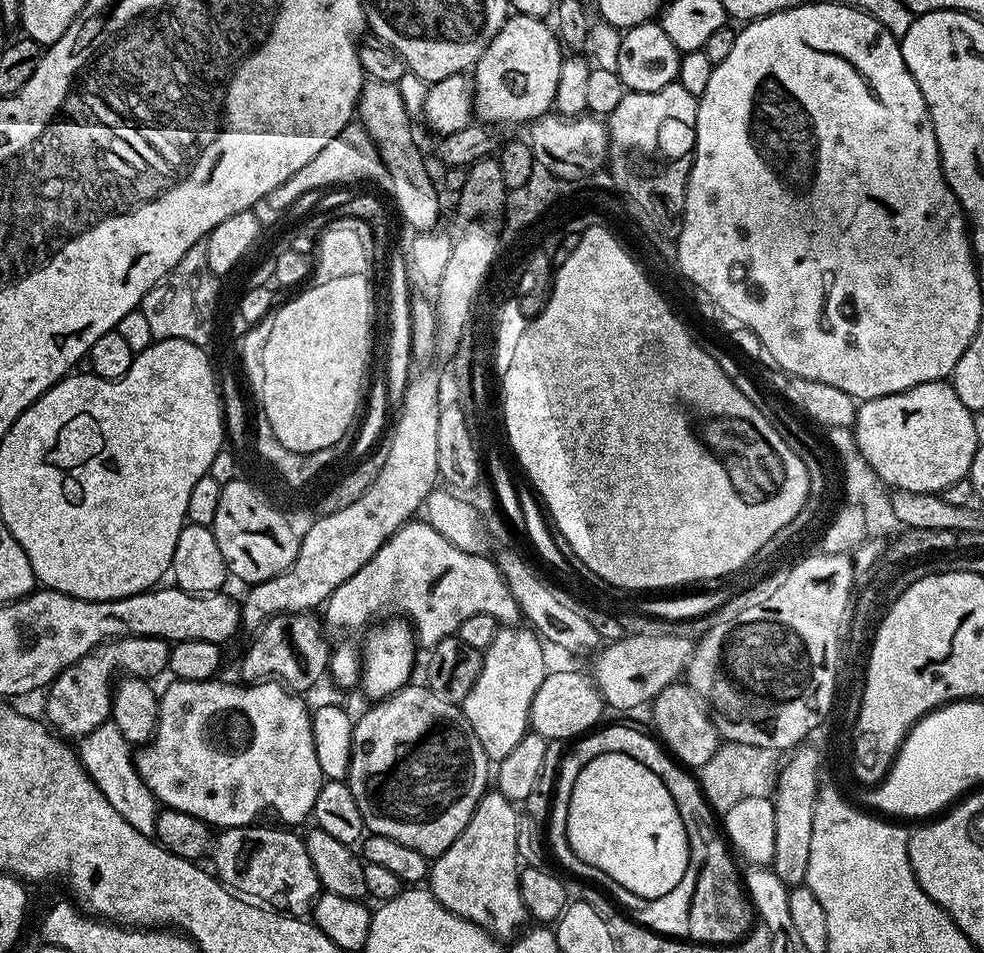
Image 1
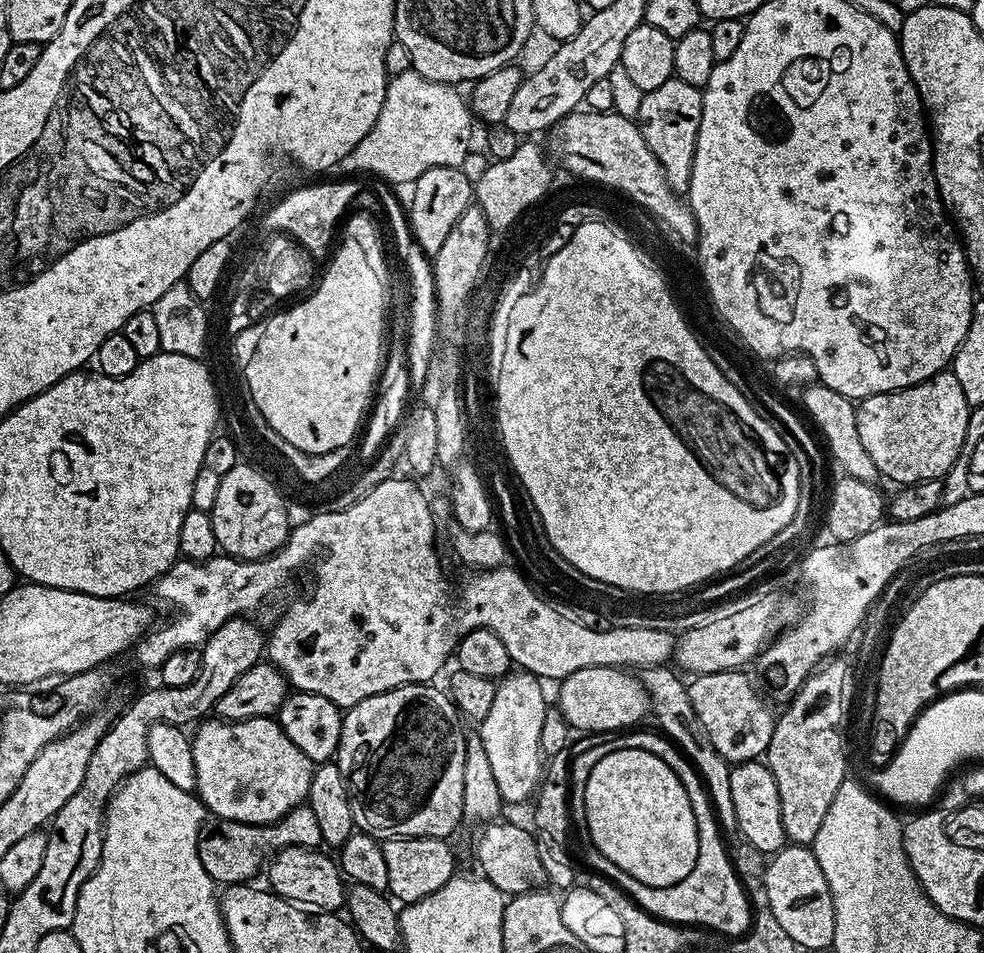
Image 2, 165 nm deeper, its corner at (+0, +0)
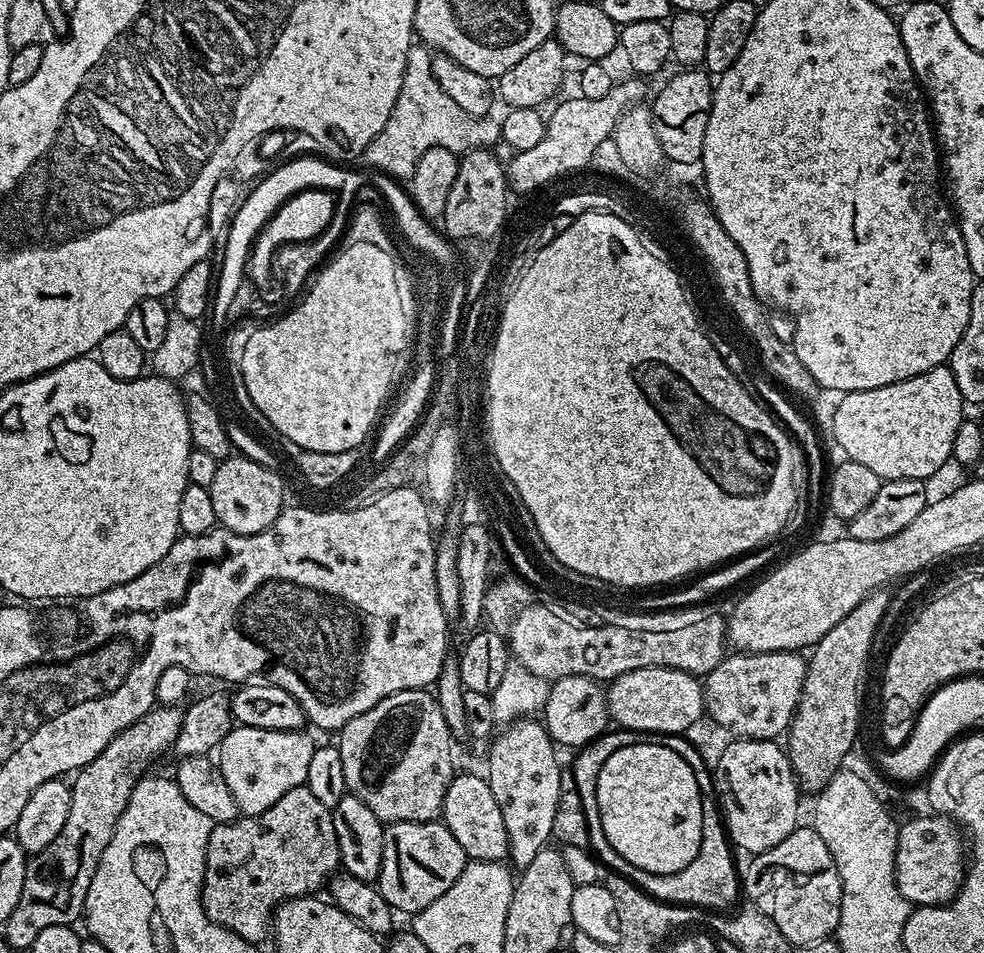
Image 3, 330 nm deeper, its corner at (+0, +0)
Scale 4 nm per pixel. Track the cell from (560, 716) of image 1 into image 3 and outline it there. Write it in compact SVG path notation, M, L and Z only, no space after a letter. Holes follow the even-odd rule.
M643 668L630 670L607 685L608 714L624 728L632 732L660 732L659 734L687 733L694 722L698 722L705 715L704 685L697 677L689 672L674 670L673 668Z

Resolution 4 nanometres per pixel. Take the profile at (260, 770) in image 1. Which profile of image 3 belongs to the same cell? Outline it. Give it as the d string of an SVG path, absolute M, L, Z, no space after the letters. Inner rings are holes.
M233 727L218 749L218 763L234 802L238 802L241 813L245 816L262 814L286 790L294 790L307 785L306 770L310 770L310 758L314 758L317 741L307 736L307 731L283 732L265 728Z

